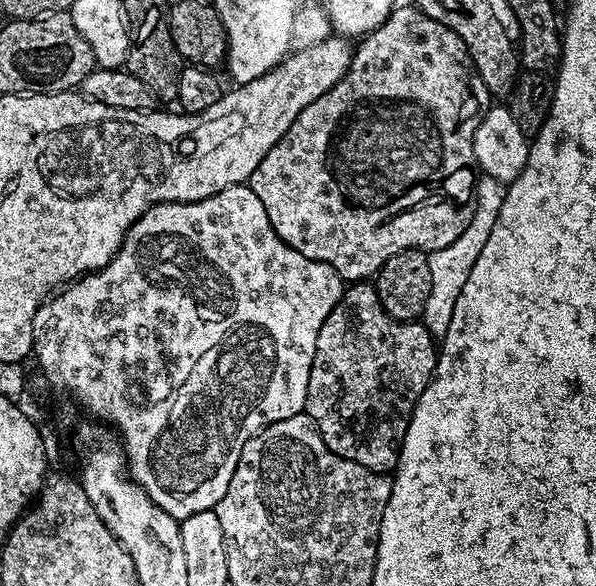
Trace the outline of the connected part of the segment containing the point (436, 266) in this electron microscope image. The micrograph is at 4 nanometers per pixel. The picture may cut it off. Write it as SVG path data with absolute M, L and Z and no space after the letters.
M490 175L477 178L472 220L452 244L439 251L429 252L432 289L420 319L435 337L448 333L448 324L452 321L452 309L456 309L456 297L460 297L460 289L464 289L468 273L472 273L472 265L476 265L476 257L480 257L480 249L484 249L484 241L488 241L488 233L492 233L492 227L496 225L496 217L502 211L503 194L504 184L500 181L496 181Z

